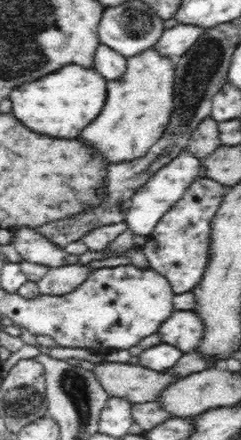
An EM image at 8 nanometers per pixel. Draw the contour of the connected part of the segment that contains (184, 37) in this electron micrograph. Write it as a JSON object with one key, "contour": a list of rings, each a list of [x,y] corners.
{"contour":[[[177,24],[169,30],[164,30],[161,38],[156,42],[156,49],[169,58],[183,56],[195,43],[196,40],[205,34],[205,29]]]}

